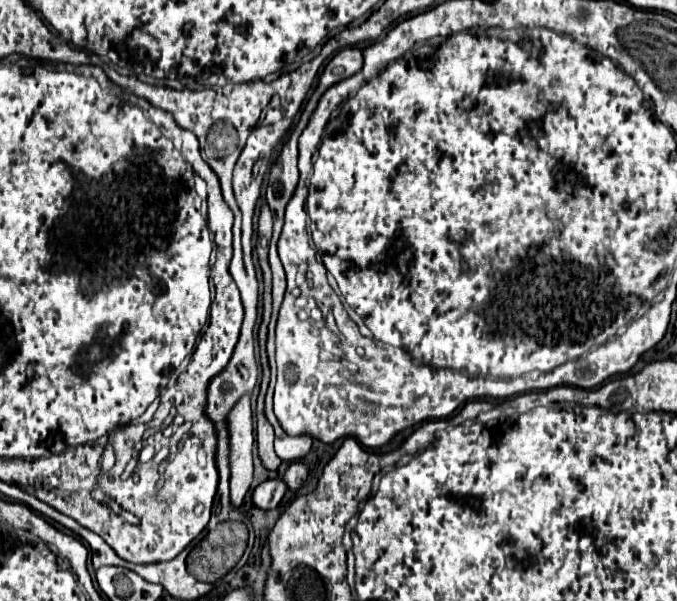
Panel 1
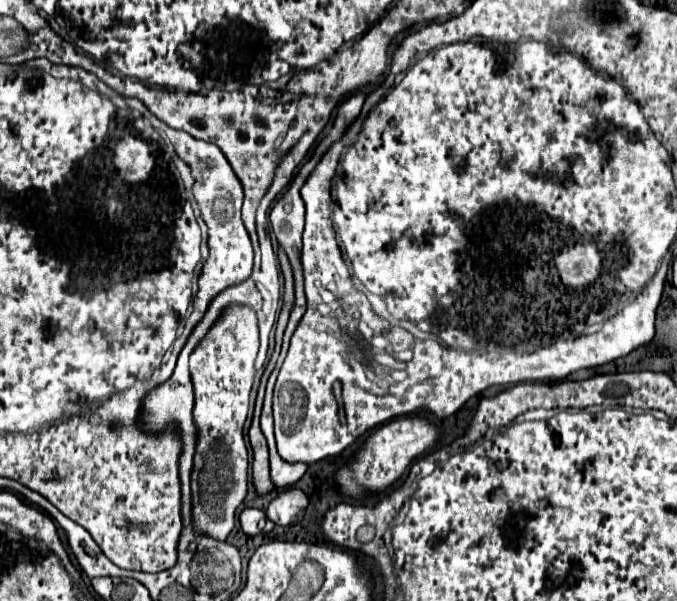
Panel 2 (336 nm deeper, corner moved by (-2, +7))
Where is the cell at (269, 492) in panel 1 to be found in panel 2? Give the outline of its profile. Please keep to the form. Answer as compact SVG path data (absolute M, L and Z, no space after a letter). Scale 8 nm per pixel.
M247 507L247 509L241 513L239 521L241 521L243 533L249 535L249 537L261 535L261 533L265 533L265 531L269 529L269 519L267 519L265 513L259 511L259 509L249 509L249 507Z

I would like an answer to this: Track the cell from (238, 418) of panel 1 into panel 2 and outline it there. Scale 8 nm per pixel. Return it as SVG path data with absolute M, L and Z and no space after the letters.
M247 305L227 307L217 319L217 323L209 329L205 339L195 347L189 357L189 373L195 391L195 407L193 407L193 423L197 431L197 445L193 457L191 471L191 513L193 513L193 529L199 535L213 537L217 541L225 541L235 525L235 509L241 505L248 492L247 447L243 441L243 425L249 409L249 391L255 377L255 357L259 349L259 327L257 315Z

